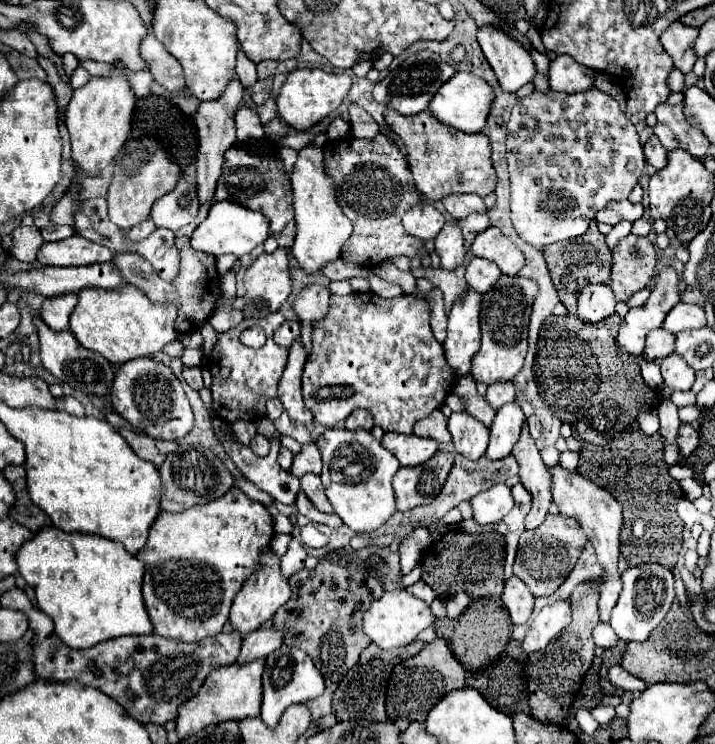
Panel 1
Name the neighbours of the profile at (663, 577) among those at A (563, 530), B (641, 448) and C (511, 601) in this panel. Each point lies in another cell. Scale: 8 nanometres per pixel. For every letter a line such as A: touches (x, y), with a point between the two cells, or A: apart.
A: apart
B: touches (653, 559)
C: apart

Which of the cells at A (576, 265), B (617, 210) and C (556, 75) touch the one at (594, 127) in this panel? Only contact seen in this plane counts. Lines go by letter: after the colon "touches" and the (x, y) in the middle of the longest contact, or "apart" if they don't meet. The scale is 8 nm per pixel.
A: touches (569, 239)
B: touches (608, 203)
C: touches (572, 93)

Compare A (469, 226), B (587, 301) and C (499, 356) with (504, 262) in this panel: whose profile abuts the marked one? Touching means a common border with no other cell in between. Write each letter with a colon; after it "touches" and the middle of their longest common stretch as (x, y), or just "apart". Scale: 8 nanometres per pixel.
A: touches (475, 236)
B: apart
C: touches (508, 275)

